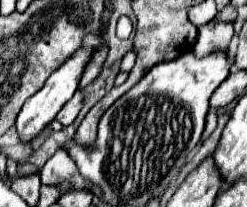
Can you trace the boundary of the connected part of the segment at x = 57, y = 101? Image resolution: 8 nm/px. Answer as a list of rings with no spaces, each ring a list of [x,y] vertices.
[[[86,36],[86,44],[82,48],[82,52],[74,54],[70,60],[66,60],[66,64],[62,64],[62,68],[58,68],[44,84],[42,90],[38,90],[30,100],[26,100],[26,104],[22,106],[18,120],[16,120],[16,130],[18,136],[24,144],[30,144],[36,136],[40,136],[40,132],[56,118],[56,114],[60,112],[60,108],[74,96],[76,88],[78,88],[78,80],[82,76],[82,68],[86,66],[86,60],[90,60],[90,48],[94,48],[94,44],[98,44],[98,36]]]

